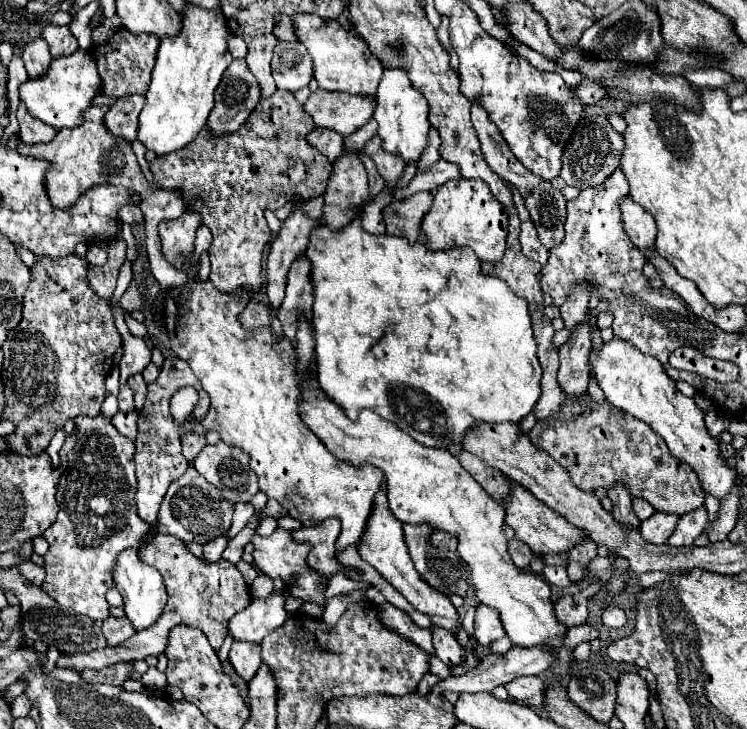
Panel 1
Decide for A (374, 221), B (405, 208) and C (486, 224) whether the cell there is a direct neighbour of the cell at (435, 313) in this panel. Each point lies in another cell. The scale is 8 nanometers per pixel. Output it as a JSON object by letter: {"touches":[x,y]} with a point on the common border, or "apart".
{"A":{"touches":[367,231]},"B":{"touches":[403,238]},"C":{"touches":[453,247]}}

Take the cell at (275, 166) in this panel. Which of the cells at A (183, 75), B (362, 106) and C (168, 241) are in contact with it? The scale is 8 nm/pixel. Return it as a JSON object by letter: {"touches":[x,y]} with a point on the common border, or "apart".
{"A":{"touches":[184,146]},"B":{"touches":[308,114]},"C":{"touches":[197,213]}}

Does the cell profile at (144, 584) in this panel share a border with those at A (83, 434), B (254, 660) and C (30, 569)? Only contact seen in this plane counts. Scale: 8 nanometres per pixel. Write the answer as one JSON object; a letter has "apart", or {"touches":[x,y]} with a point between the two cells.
{"A":{"touches":[116,562]},"B":"apart","C":"apart"}

